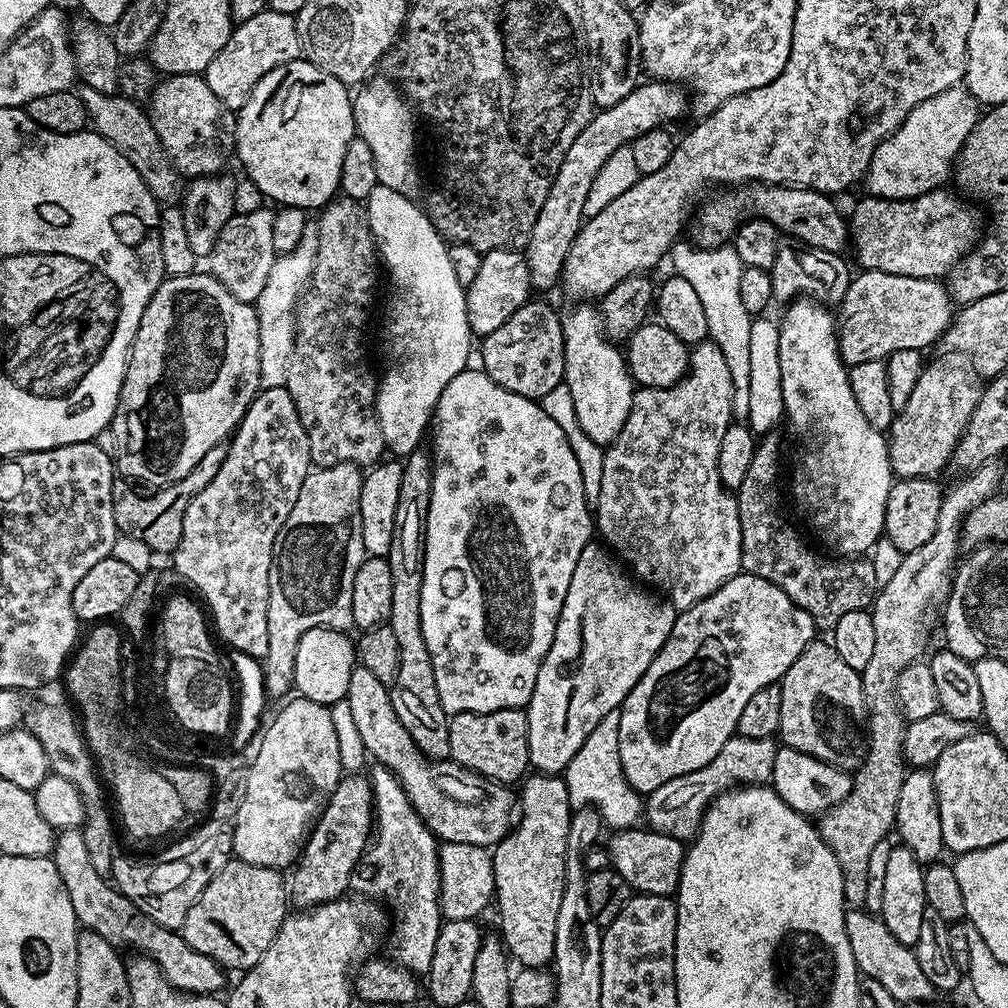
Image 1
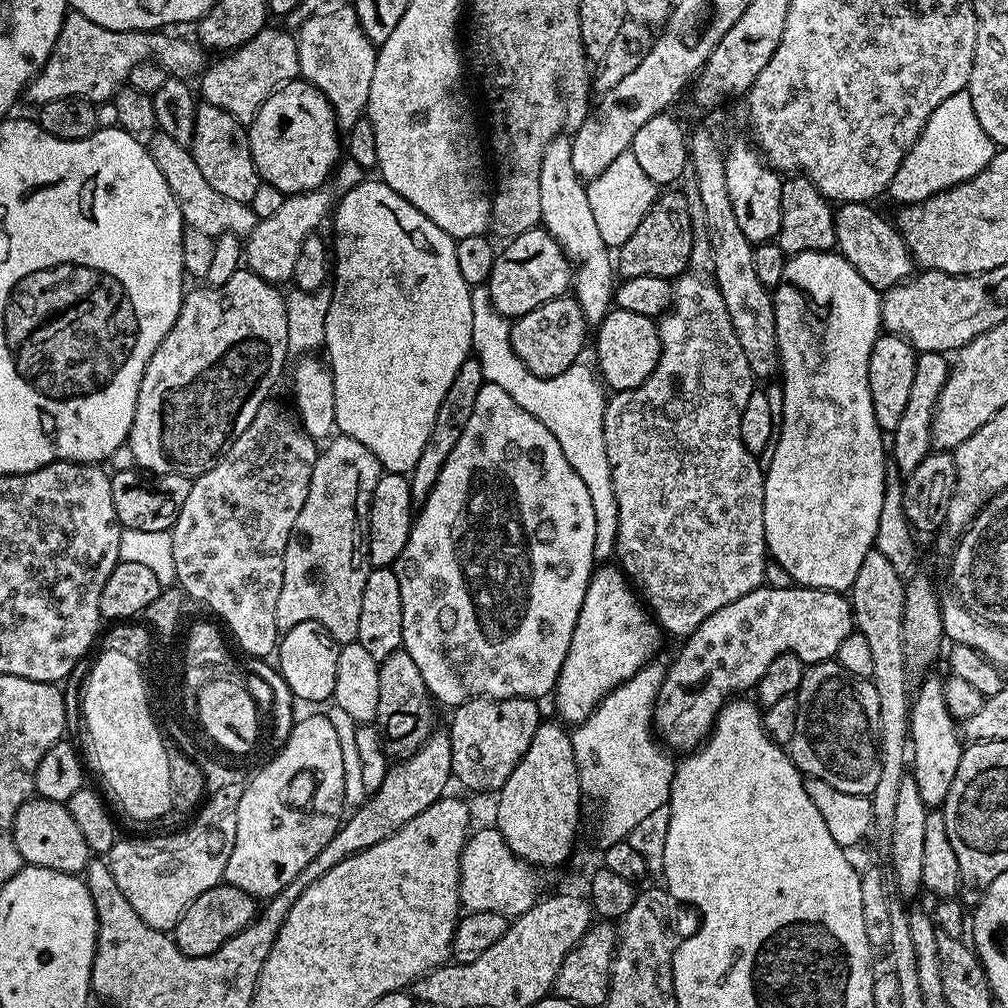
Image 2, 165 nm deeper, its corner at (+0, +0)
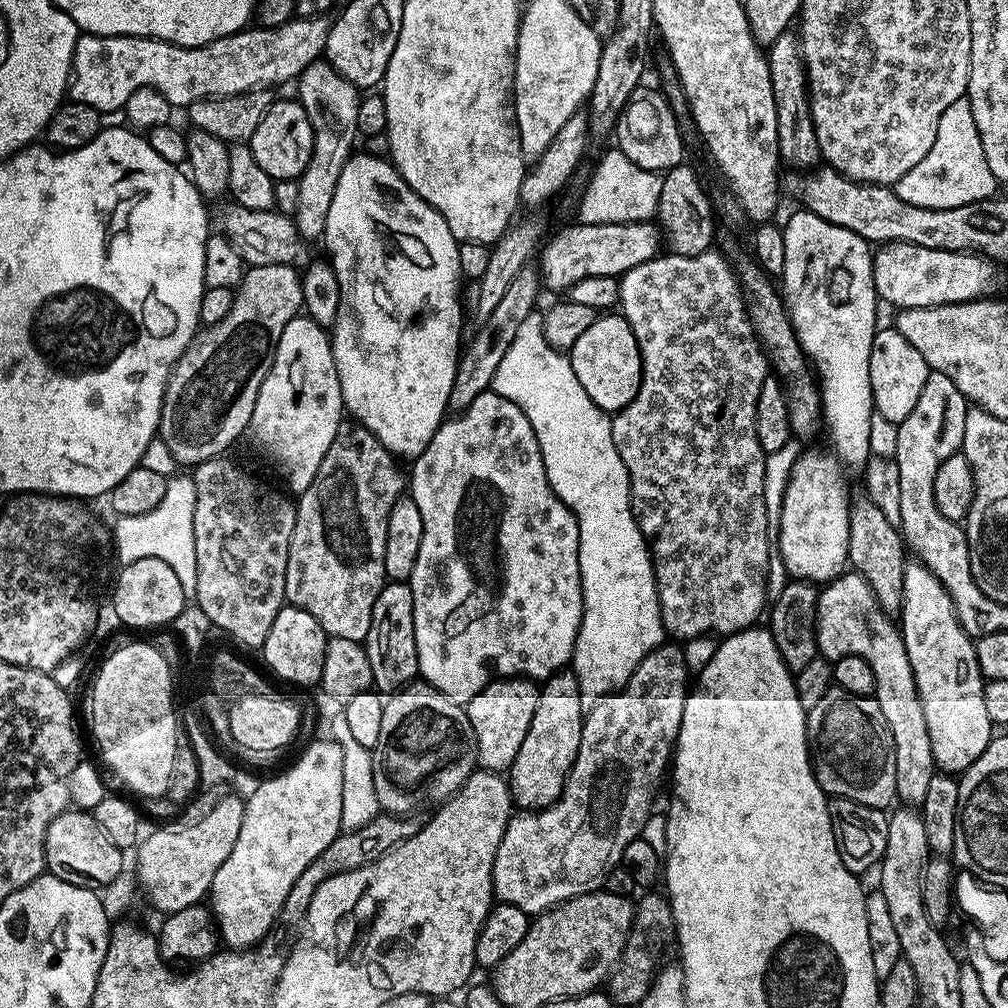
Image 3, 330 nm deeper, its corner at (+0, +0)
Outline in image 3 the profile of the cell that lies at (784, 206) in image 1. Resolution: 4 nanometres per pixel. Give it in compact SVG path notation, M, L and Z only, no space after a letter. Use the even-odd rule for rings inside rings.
M895 240L881 244L872 258L872 277L876 295L881 301L893 304L893 309L914 306L961 304L967 300L988 298L1000 284L997 261L975 252L930 250L930 246L914 246L914 242Z

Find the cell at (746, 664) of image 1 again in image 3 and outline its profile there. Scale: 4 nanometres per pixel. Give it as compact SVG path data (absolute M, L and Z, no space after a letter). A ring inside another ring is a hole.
M845 571L819 589L816 598L816 646L824 658L857 656L870 662L870 670L874 670L876 701L894 738L896 800L904 806L924 804L930 778L938 775L938 769L934 752L930 750L930 734L926 731L926 718L922 715L904 637L897 621L878 606L878 598L874 598L874 590L870 590L866 578L857 572Z

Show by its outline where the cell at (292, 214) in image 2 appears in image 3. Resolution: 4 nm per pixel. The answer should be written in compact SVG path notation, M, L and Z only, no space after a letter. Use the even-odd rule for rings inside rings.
M324 58L306 66L306 70L298 77L299 84L298 99L310 118L310 126L314 130L314 146L308 168L298 177L300 193L294 219L300 237L315 242L324 235L326 214L330 214L330 202L334 202L334 190L338 187L338 178L342 178L342 168L354 154L355 148L352 147L355 144L357 147L358 144L356 127L361 93L356 85L342 78L342 74L338 74L338 70L334 70L334 66Z

